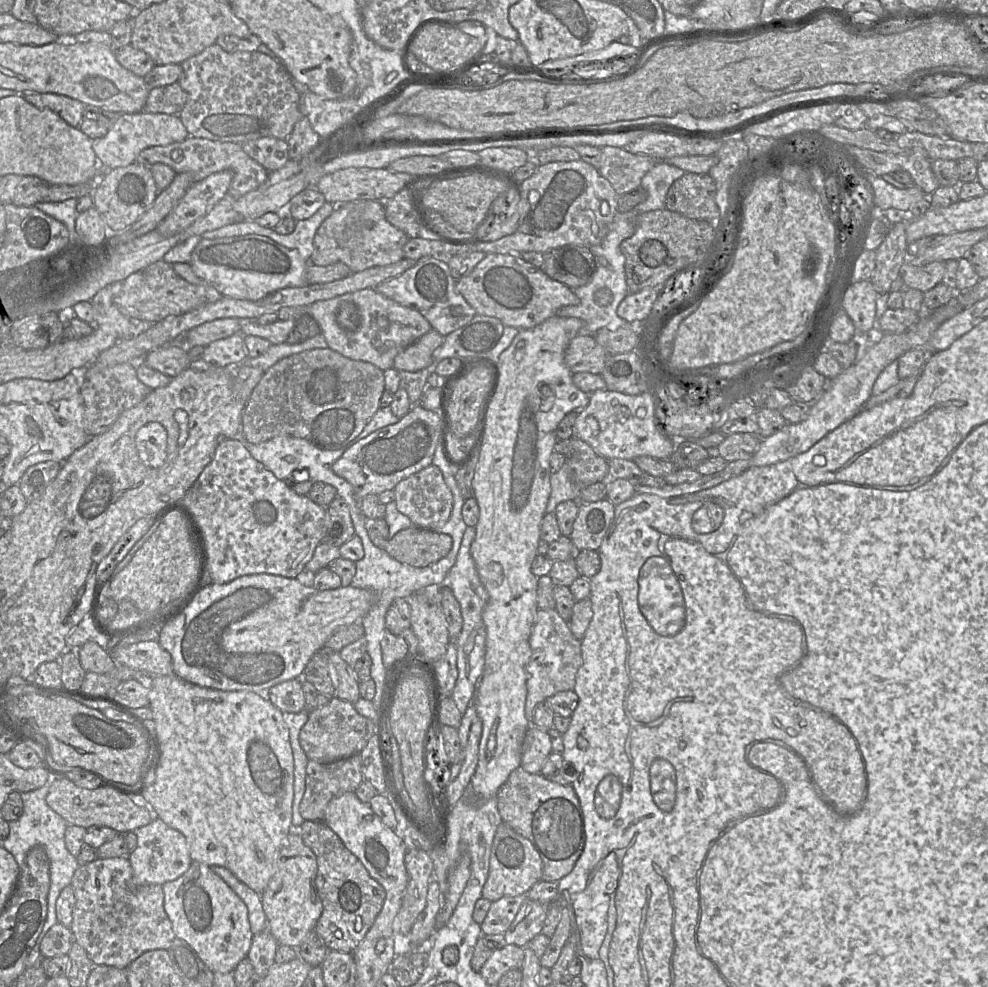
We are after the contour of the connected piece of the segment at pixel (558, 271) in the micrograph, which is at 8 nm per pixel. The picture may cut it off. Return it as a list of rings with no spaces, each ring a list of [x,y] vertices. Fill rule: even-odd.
[[[564,245],[543,254],[541,271],[570,289],[587,285],[596,269],[590,249],[578,245]]]

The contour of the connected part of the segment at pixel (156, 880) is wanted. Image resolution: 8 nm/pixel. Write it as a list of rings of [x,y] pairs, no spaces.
[[[156,817],[148,825],[134,831],[137,848],[130,853],[129,861],[133,870],[132,882],[136,886],[149,884],[163,885],[176,880],[190,867],[192,859],[185,836]]]

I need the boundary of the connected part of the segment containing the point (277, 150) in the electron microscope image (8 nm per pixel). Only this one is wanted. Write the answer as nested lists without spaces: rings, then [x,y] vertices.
[[[261,137],[241,144],[243,150],[268,172],[276,171],[289,161],[289,147],[286,140]]]

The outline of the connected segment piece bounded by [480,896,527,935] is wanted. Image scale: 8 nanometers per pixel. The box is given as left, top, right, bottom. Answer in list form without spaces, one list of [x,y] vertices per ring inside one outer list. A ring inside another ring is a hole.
[[[526,896],[502,897],[492,902],[485,920],[480,924],[482,935],[504,935],[526,899]]]

